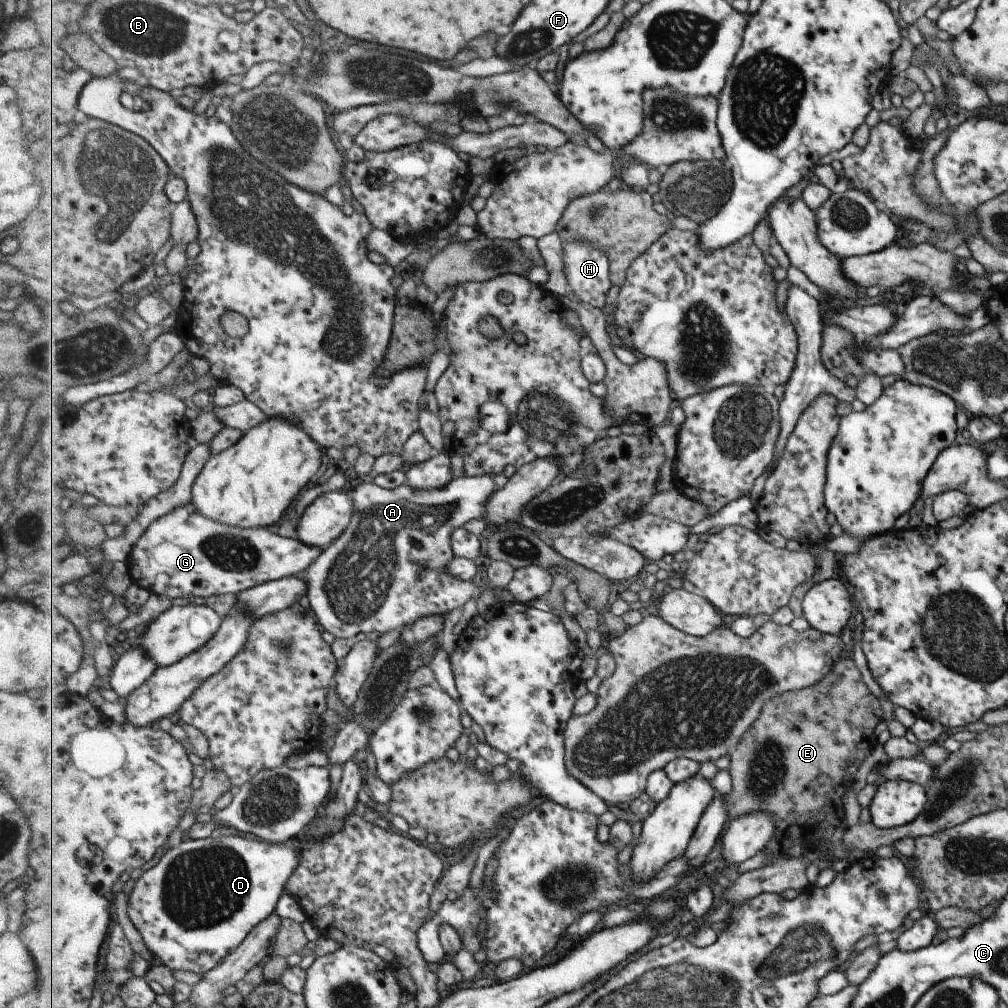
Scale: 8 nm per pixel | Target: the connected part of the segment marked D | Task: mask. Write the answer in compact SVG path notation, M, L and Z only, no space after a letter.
M357 755L351 760L348 760L344 764L344 771L342 772L342 778L340 781L340 786L335 793L328 800L326 805L321 808L321 811L315 818L313 818L313 823L309 824L308 828L305 828L304 832L301 832L300 836L295 836L291 840L281 844L271 844L262 840L252 840L252 838L245 838L245 836L237 836L237 834L229 836L219 836L216 838L207 837L206 839L189 839L182 841L180 845L170 848L167 852L158 860L158 863L145 871L140 878L136 881L135 887L128 896L128 907L127 913L129 915L130 921L139 934L142 936L145 946L149 949L149 952L153 956L157 956L161 960L162 964L171 968L172 971L193 971L201 975L211 972L213 968L219 966L230 952L236 951L237 948L241 946L241 943L251 934L251 931L263 920L268 919L275 912L277 908L277 902L281 900L283 892L285 892L288 886L289 879L292 878L293 874L297 870L299 864L301 864L301 856L304 855L305 848L309 848L311 844L315 844L317 840L325 838L325 836L333 836L337 832L341 832L345 828L345 820L349 820L349 816L353 816L353 808L355 804L359 801L357 796L363 788L363 760L362 756Z

